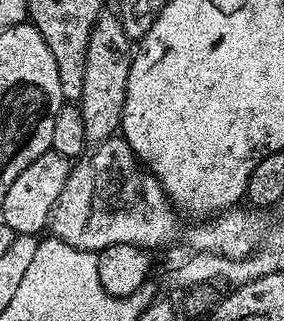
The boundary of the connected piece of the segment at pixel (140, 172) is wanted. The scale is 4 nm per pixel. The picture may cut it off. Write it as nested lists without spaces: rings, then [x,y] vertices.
[[[122,136],[106,138],[104,142],[98,143],[94,150],[95,154],[84,153],[83,157],[72,165],[69,180],[65,180],[65,188],[61,188],[61,196],[57,196],[57,204],[51,213],[50,233],[65,240],[70,246],[92,252],[115,244],[139,246],[148,252],[155,252],[158,246],[169,245],[179,234],[180,215],[163,191],[163,185],[140,163],[133,148],[129,148]]]

